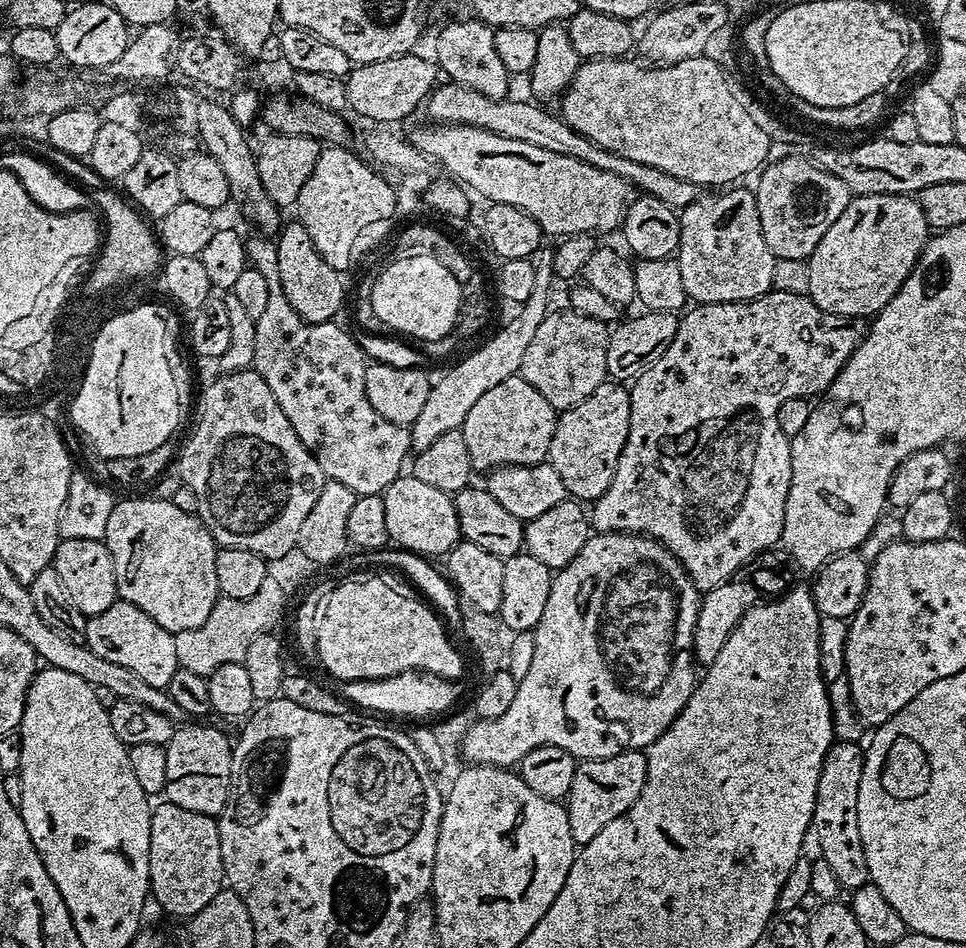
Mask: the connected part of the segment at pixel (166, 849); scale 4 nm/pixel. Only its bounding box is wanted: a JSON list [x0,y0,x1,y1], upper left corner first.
[150,802,225,918]

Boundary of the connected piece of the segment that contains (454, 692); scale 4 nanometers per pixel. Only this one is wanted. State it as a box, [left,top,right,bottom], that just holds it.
[337,670,464,720]

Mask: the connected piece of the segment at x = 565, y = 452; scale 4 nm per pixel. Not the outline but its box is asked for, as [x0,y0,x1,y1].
[547,378,631,502]

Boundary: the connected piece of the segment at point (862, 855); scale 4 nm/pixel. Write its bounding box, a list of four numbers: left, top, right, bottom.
[810,742,870,890]

